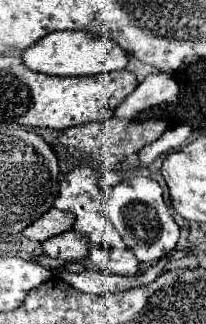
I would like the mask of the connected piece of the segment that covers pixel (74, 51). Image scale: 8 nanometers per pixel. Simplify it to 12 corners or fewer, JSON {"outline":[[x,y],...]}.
{"outline":[[52,32],[22,54],[48,76],[122,70],[128,54],[106,36]]}

